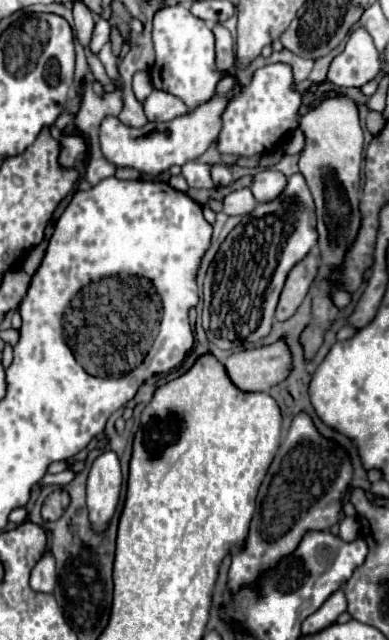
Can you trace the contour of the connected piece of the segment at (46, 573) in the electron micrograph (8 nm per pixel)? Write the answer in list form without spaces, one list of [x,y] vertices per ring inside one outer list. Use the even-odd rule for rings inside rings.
[[[47,551],[43,555],[43,559],[33,567],[31,571],[31,589],[39,591],[39,593],[47,593],[53,595],[57,583],[57,571],[55,559],[53,555]]]

